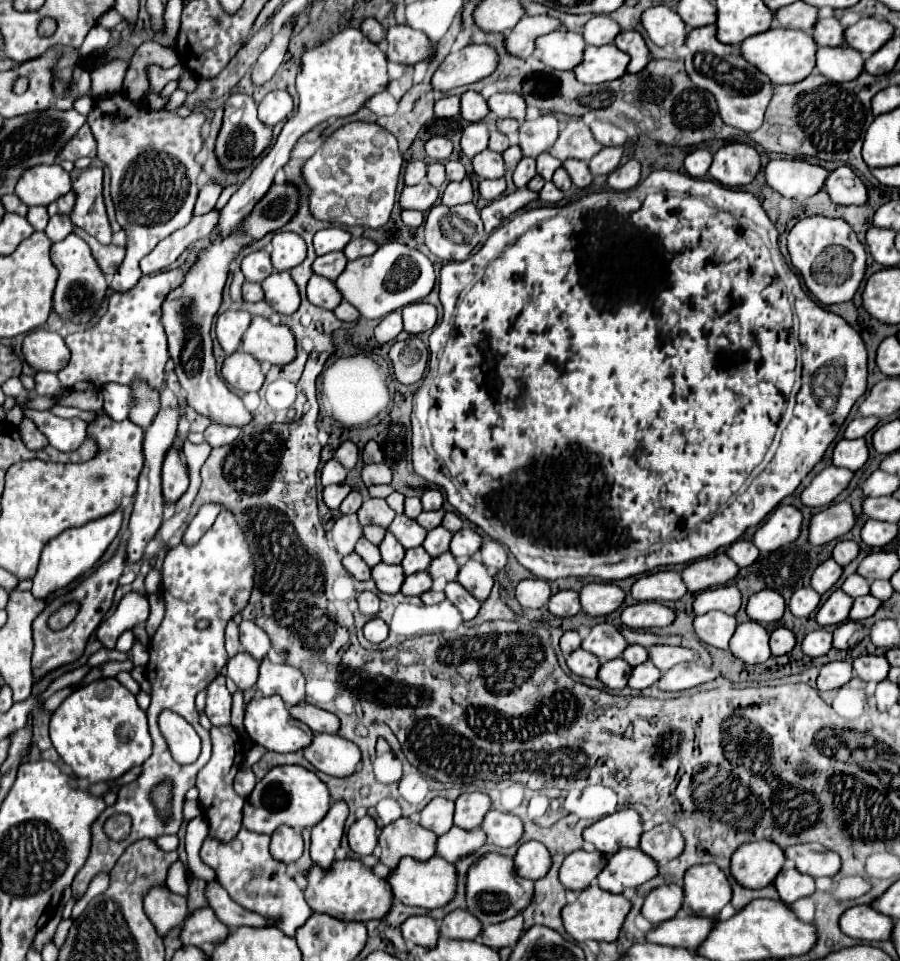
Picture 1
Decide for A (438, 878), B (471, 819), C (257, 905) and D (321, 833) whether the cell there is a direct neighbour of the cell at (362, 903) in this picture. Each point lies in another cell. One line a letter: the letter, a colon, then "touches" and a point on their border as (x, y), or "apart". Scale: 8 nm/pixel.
A: touches (390, 888)
B: apart
C: touches (307, 903)
D: touches (324, 868)

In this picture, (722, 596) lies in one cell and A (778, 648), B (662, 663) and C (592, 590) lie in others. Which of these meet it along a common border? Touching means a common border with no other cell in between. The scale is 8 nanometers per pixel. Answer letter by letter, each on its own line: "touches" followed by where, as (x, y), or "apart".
A: apart
B: apart
C: apart

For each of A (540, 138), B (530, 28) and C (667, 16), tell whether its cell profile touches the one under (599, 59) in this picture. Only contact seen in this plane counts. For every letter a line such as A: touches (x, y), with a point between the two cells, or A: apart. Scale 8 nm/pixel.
A: apart
B: apart
C: apart

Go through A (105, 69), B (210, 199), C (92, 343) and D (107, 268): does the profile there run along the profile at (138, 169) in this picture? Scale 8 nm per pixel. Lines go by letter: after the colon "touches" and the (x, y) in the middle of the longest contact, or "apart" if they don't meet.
A: touches (108, 96)
B: touches (196, 200)
C: touches (130, 288)
D: touches (119, 265)

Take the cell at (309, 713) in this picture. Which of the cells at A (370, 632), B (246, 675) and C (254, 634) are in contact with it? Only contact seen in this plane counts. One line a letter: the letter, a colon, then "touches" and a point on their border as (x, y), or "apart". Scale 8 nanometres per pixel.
A: apart
B: apart
C: apart

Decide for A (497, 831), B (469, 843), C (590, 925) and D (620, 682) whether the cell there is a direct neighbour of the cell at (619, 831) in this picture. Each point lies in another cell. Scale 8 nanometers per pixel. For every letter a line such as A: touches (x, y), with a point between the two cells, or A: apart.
A: apart
B: apart
C: apart
D: apart

